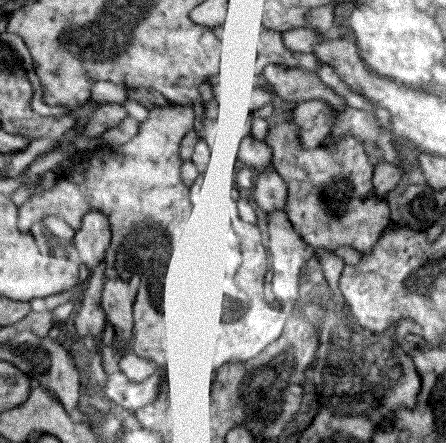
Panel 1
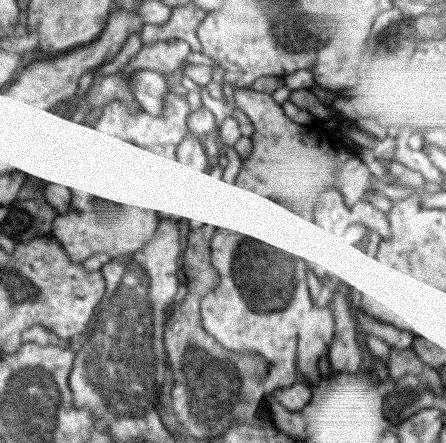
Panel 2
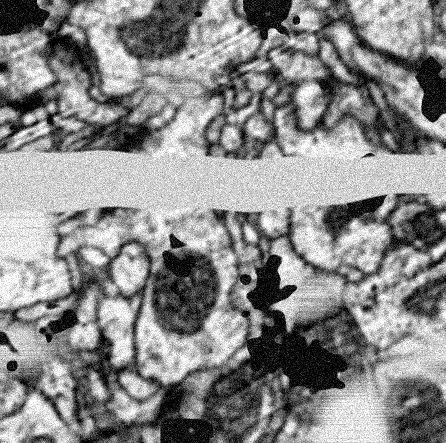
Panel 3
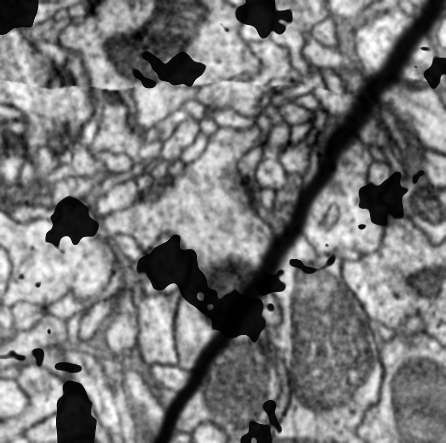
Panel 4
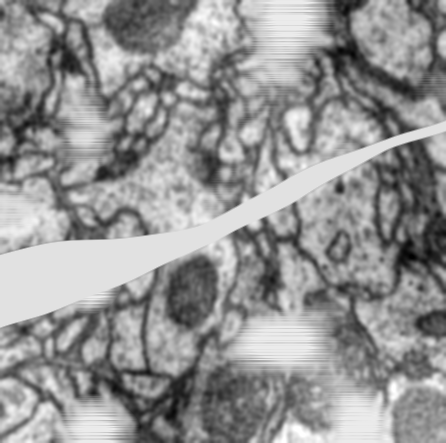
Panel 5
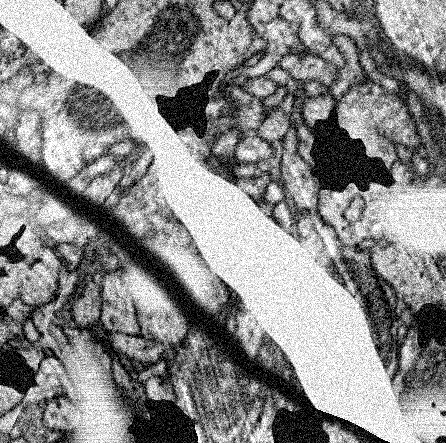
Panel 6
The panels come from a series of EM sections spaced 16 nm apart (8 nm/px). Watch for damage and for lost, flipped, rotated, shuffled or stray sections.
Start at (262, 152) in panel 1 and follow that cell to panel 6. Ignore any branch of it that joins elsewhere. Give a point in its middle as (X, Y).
(277, 125)

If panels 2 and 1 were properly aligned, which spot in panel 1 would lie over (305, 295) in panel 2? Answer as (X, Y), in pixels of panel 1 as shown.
(140, 297)

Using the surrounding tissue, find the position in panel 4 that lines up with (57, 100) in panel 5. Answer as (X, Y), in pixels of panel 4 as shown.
(97, 129)

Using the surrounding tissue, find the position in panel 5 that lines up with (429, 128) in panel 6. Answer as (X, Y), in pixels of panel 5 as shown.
(411, 151)

